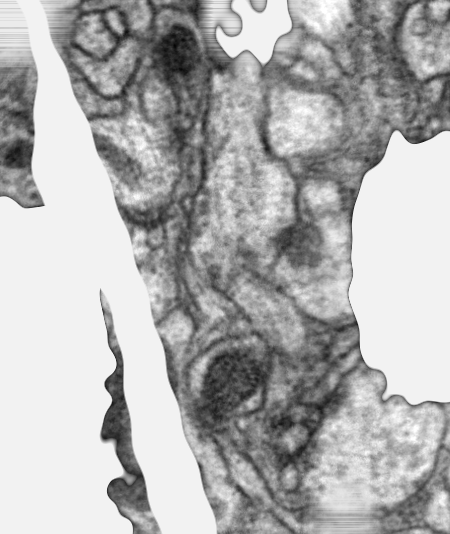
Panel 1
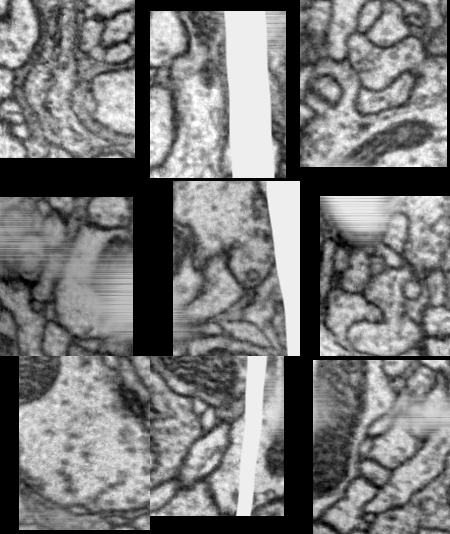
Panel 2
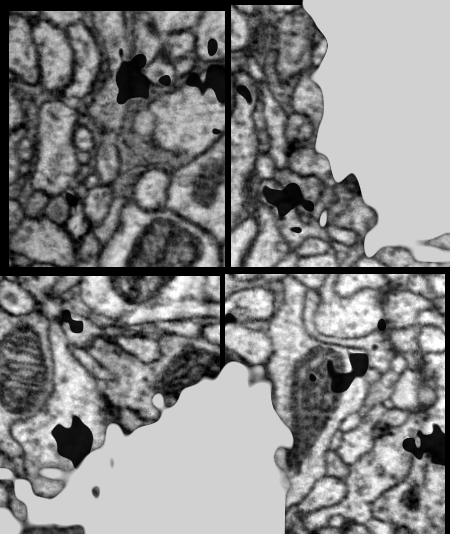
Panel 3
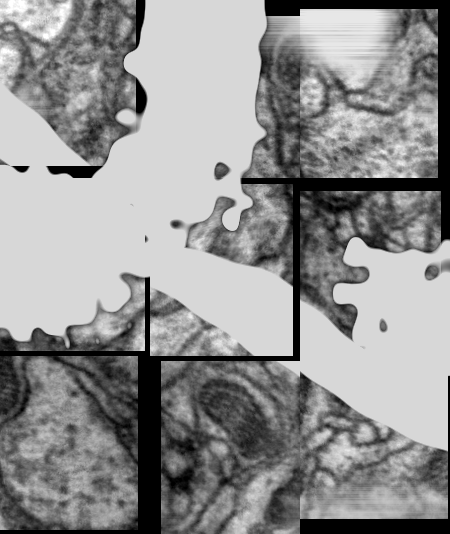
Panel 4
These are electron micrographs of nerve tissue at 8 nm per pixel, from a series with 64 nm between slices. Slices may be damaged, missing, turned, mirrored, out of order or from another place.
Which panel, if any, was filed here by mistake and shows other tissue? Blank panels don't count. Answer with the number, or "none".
none

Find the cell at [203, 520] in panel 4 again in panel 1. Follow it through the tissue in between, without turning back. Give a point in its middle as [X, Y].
[242, 474]

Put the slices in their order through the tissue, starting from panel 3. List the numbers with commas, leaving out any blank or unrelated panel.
3, 2, 1, 4

